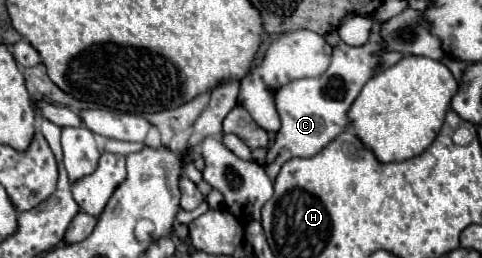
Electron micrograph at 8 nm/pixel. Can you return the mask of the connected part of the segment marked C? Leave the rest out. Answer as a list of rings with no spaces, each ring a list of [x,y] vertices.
[[[375,21],[371,39],[367,47],[347,47],[345,43],[339,43],[333,49],[333,61],[329,69],[317,77],[317,79],[297,79],[291,81],[277,91],[271,89],[271,95],[275,99],[277,113],[281,117],[281,129],[277,131],[275,140],[270,144],[269,155],[265,161],[265,171],[269,173],[271,179],[279,173],[279,167],[293,159],[293,157],[311,157],[313,153],[319,153],[331,139],[335,139],[347,125],[347,109],[359,95],[361,87],[375,75],[377,71],[377,53],[381,51],[379,47],[379,21]]]

